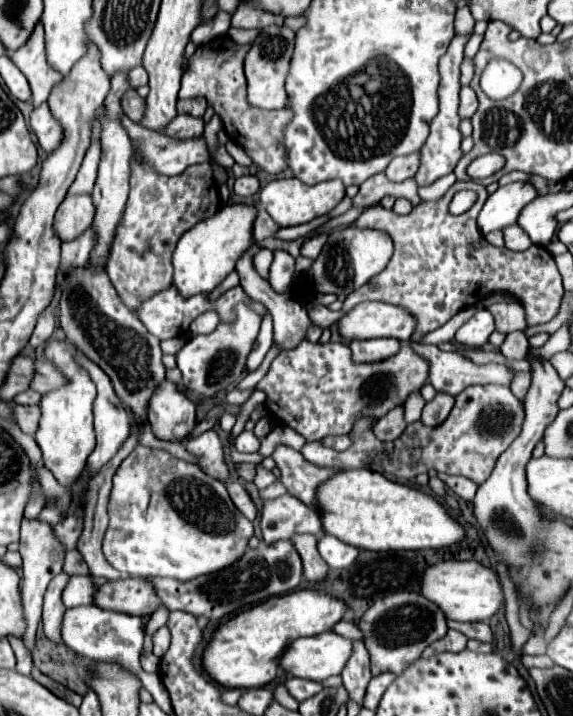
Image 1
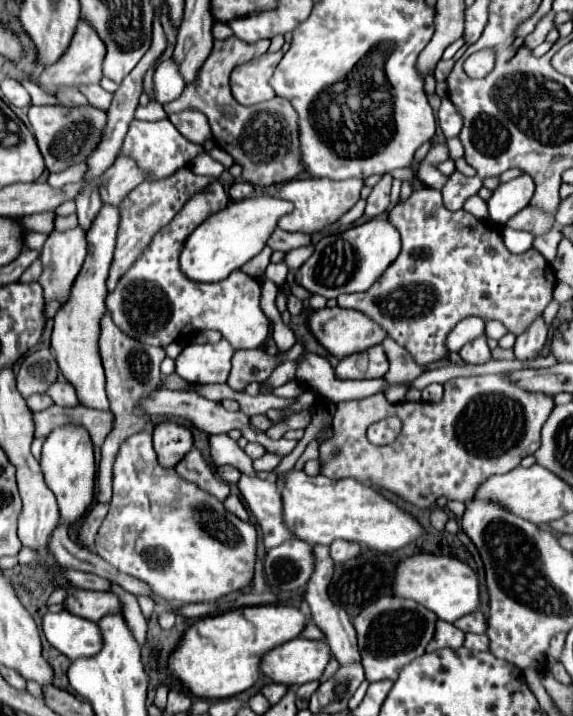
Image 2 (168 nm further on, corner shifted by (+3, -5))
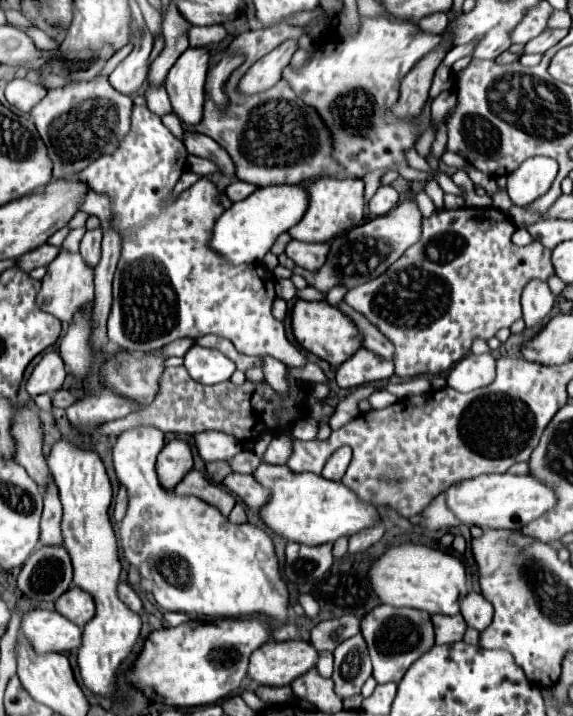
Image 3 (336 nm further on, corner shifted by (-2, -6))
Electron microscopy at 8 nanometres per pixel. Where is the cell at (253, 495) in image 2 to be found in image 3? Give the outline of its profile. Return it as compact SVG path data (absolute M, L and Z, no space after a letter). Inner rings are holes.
M230 472L222 480L222 486L230 494L236 494L252 510L260 510L260 506L268 500L268 492L264 492L264 488L260 484L256 484L256 480L252 476L246 476L246 474Z

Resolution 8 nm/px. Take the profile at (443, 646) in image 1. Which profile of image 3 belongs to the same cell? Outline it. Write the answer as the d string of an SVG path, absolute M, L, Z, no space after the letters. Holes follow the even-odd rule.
M434 614L432 624L434 624L434 632L436 632L436 644L458 642L458 640L462 640L462 636L468 628L462 614L456 614L456 616Z

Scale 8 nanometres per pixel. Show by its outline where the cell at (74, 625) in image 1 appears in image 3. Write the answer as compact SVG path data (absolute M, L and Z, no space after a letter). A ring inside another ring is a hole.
M20 610L20 638L28 640L30 648L38 654L46 652L68 652L80 648L82 630L50 610Z

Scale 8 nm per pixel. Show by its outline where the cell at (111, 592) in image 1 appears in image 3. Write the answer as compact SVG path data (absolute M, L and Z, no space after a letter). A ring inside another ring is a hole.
M74 586L56 600L56 612L72 620L76 626L84 628L88 620L94 616L94 600L88 592Z

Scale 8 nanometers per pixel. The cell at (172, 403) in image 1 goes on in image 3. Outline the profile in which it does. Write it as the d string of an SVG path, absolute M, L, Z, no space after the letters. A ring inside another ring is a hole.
M184 440L168 442L156 460L158 480L164 486L164 490L168 488L174 490L176 484L186 476L188 470L192 470L190 446Z

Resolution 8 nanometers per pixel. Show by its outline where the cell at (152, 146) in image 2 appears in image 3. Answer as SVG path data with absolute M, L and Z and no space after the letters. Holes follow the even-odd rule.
M134 106L130 132L120 142L118 150L94 160L78 174L78 178L84 178L90 188L110 198L112 228L122 236L122 254L114 274L114 304L108 318L110 342L130 352L150 352L178 338L216 334L228 338L242 354L270 354L286 366L304 366L306 358L284 336L284 324L272 316L272 302L276 298L274 286L268 286L272 284L272 272L266 272L262 264L228 264L224 256L210 248L214 224L224 212L218 204L218 196L180 194L174 202L168 200L178 182L184 154L188 154L184 144L170 134L160 116L152 114L146 106Z

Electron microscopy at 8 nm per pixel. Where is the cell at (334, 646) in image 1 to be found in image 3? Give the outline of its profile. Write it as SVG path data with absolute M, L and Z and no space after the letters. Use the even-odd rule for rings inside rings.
M266 642L250 656L248 676L260 686L286 686L316 666L318 652L310 642Z

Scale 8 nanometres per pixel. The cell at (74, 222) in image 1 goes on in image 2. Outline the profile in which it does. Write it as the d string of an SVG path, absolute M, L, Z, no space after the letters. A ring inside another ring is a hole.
M81 225L57 231L53 229L41 249L41 263L43 275L39 283L45 291L45 301L59 299L61 303L67 301L71 291L71 283L79 273L83 259L87 253L87 239L85 229Z

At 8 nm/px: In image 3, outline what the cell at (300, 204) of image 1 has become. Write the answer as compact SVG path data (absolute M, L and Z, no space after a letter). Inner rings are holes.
M318 178L308 186L310 206L302 220L290 228L290 236L300 242L330 242L344 230L356 228L364 218L364 182L362 178Z

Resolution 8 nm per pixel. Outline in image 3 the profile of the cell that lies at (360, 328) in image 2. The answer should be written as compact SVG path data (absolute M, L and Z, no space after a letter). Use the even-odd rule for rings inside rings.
M296 300L292 308L292 334L304 350L330 362L332 366L340 366L360 348L360 334L356 332L356 326L352 326L352 320L328 302Z

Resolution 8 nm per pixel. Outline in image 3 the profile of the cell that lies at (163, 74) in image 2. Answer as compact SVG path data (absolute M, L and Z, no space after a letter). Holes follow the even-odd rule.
M164 86L150 90L150 92L146 94L146 98L148 98L148 108L150 108L154 114L164 116L164 114L172 112L172 106L168 106L168 96L166 96Z

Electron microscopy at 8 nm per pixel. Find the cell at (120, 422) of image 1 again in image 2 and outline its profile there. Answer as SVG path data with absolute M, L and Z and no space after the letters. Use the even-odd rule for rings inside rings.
M103 203L101 211L97 213L97 217L93 219L87 231L87 257L83 269L79 271L71 287L71 299L55 315L55 325L51 335L51 347L55 351L63 377L75 387L79 403L83 407L97 409L97 411L111 411L107 399L107 381L105 381L105 373L97 349L97 339L99 339L99 319L105 311L105 297L107 297L105 281L113 261L119 221L121 221L119 207Z

